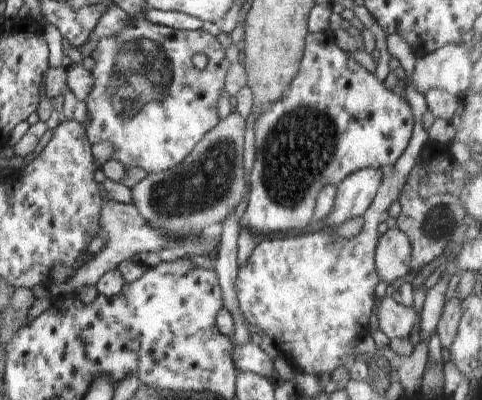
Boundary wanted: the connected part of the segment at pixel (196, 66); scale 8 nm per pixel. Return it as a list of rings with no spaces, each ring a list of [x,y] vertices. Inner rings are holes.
[[[141,17],[135,19],[129,18],[129,22],[122,26],[122,29],[110,37],[103,37],[97,42],[96,49],[90,54],[95,65],[90,70],[93,75],[93,86],[88,97],[85,98],[87,106],[87,121],[82,122],[86,130],[87,138],[91,144],[97,144],[106,140],[114,146],[113,159],[120,162],[125,168],[143,168],[148,173],[162,173],[170,168],[177,166],[184,158],[189,156],[189,153],[195,148],[195,145],[211,130],[219,121],[219,116],[216,113],[216,105],[219,95],[224,89],[225,74],[231,63],[225,57],[225,50],[217,41],[215,35],[211,35],[208,31],[197,29],[196,31],[188,31],[183,29],[167,28],[163,25],[158,25]]]

